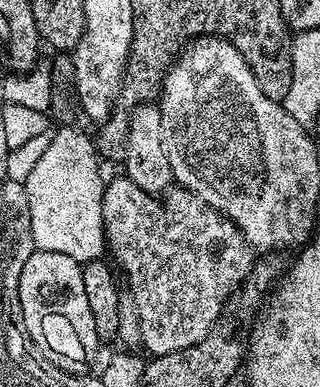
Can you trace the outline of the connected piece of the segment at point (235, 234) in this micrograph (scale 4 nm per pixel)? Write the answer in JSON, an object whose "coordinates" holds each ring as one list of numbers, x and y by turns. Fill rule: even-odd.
{"coordinates":[[120,177,106,184,103,189,103,229,105,232,106,242,115,250,114,262,119,262,118,270,124,271,127,274,127,287,129,298,135,305,135,312,139,314,139,324,141,325,141,335,143,341,141,344,144,352,151,351,152,356,164,355,165,353,173,353,177,349,185,349,189,345,197,345,205,336,211,332,211,328,215,326,220,315,223,314,223,307,228,299,232,298,233,292,242,287,243,282,247,280,247,276,251,274,253,259,250,255,253,254,252,248,249,246,243,234,239,232,239,226,232,219,227,218,221,211,216,211,205,201,201,201,191,191,186,189,175,189,166,196,167,204,162,207,159,204,160,200,156,196,145,193,145,189,138,187,134,181,126,177]]}

